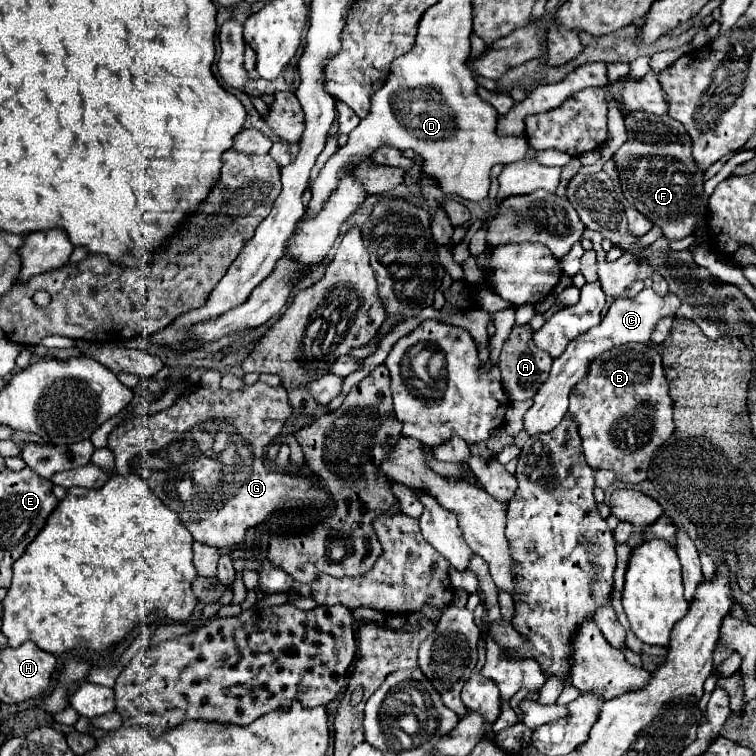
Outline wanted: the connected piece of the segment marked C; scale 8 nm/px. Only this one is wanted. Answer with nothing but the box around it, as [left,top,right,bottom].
[523,289,679,435]

